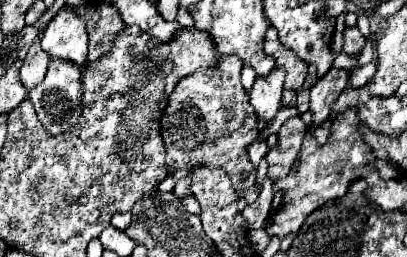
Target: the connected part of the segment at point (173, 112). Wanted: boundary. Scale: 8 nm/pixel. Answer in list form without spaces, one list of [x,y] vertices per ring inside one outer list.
[[[219,56],[217,66],[201,68],[189,76],[185,76],[179,82],[179,86],[175,86],[175,90],[169,98],[169,106],[165,110],[165,116],[161,118],[161,136],[163,136],[165,148],[167,148],[167,170],[169,172],[177,172],[181,168],[193,168],[193,166],[221,168],[229,174],[235,192],[241,198],[245,198],[247,204],[253,204],[261,190],[257,188],[257,182],[255,182],[257,168],[251,164],[247,150],[257,140],[259,130],[257,130],[257,114],[255,114],[253,106],[249,104],[249,94],[245,92],[245,88],[241,84],[241,68],[243,68],[243,62],[239,58]]]

